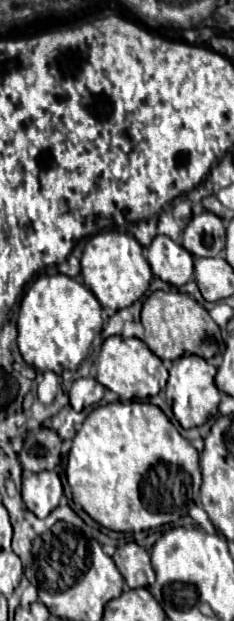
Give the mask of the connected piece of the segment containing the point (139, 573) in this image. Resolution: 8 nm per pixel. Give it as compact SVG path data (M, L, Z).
M126 543L126 545L116 549L112 559L124 577L127 590L148 589L155 582L156 576L151 564L150 554L140 545Z

